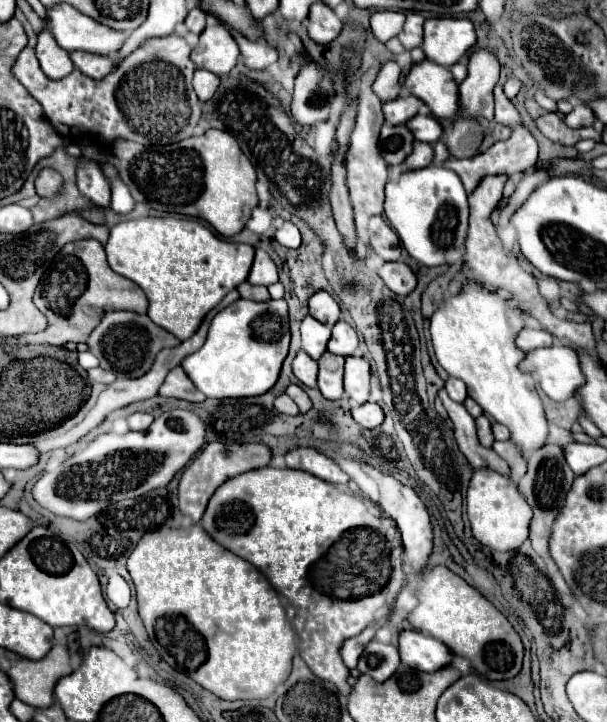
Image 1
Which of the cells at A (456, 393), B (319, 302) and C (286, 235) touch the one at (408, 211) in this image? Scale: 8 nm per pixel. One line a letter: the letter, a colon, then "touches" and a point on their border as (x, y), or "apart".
A: apart
B: apart
C: apart

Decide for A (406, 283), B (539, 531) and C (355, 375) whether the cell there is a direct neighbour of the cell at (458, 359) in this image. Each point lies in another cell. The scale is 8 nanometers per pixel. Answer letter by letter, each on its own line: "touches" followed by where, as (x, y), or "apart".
A: apart
B: touches (536, 448)
C: apart

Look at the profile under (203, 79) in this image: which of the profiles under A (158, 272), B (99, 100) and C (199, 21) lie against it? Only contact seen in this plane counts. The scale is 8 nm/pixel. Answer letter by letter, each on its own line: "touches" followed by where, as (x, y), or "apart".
A: apart
B: touches (193, 87)
C: apart

